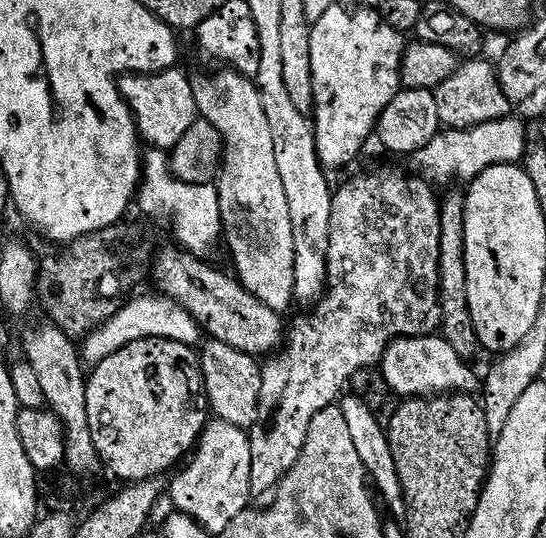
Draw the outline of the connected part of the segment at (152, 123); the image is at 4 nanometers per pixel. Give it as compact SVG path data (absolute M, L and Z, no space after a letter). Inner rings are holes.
M181 69L162 71L160 75L126 75L120 80L121 98L129 105L142 140L154 148L172 149L199 118L193 83Z

